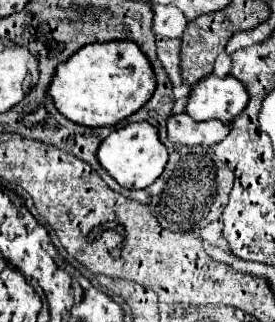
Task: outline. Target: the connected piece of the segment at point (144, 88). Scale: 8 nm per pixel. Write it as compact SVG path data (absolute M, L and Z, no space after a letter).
M106 41L90 43L76 51L68 61L58 65L48 95L54 99L58 111L86 127L106 127L136 113L156 89L156 75L150 61L144 57L134 41Z

